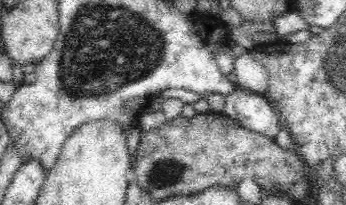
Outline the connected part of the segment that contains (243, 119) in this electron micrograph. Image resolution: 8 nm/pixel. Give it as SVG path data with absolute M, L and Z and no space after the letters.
M236 88L226 97L223 112L245 129L269 138L277 137L283 127L269 100L245 89Z

